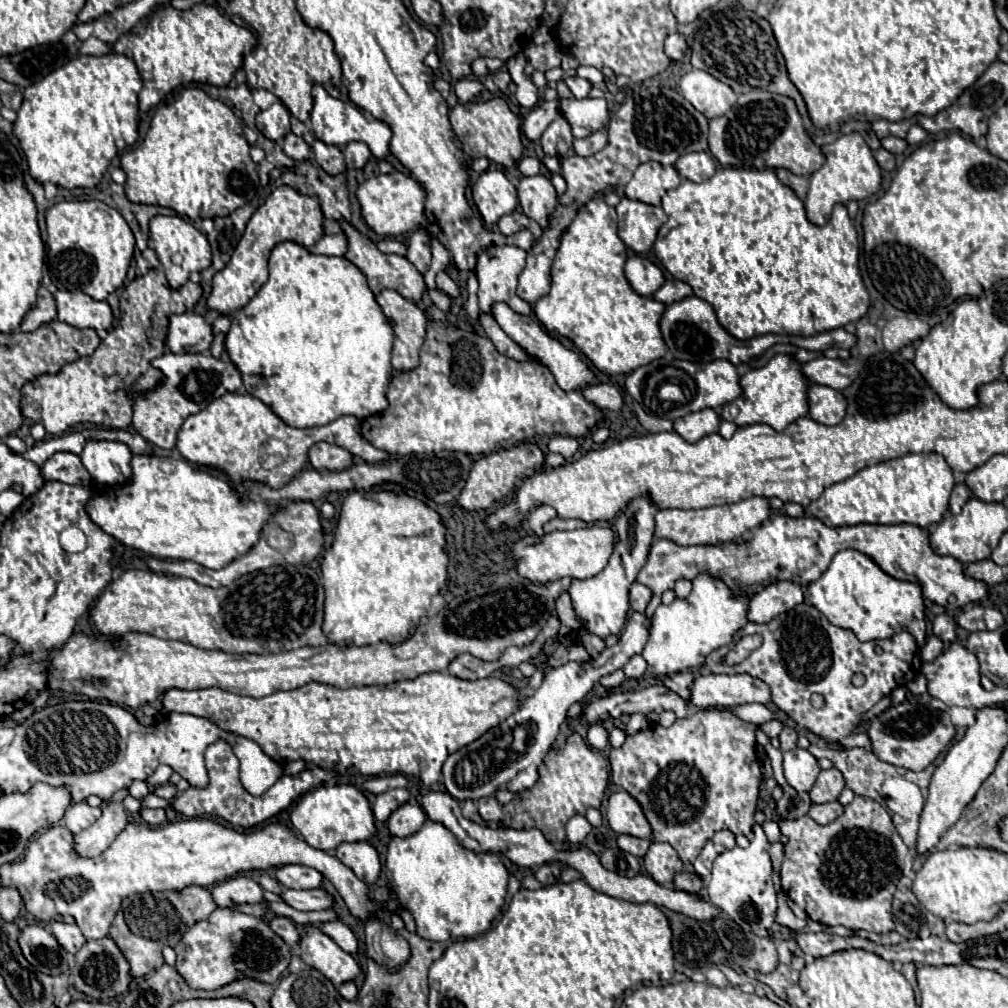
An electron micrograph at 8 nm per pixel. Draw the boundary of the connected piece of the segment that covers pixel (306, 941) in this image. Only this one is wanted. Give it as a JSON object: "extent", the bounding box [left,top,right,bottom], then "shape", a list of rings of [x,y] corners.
{"extent":[298,926,360,988],"shape":[[[308,926],[304,930],[298,946],[302,950],[300,958],[308,966],[322,972],[328,980],[332,980],[336,988],[344,982],[356,980],[356,976],[360,974],[356,960],[348,952],[344,952],[330,936],[314,926]]]}

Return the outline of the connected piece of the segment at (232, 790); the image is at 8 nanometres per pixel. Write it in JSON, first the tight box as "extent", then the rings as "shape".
{"extent":[176,740,330,828],"shape":[[[218,740],[216,744],[210,745],[205,752],[205,765],[208,768],[209,784],[206,788],[188,788],[182,796],[176,798],[176,812],[184,814],[186,818],[196,818],[196,816],[214,816],[214,818],[222,818],[234,826],[242,826],[242,828],[250,828],[256,826],[272,816],[276,816],[280,810],[288,808],[298,796],[306,794],[308,790],[324,784],[326,780],[330,780],[330,774],[318,766],[314,768],[304,768],[300,774],[296,776],[282,776],[282,780],[278,780],[270,790],[266,790],[262,796],[252,796],[244,790],[244,786],[240,784],[239,778],[239,761],[234,756],[232,748],[228,746],[228,742]]]}

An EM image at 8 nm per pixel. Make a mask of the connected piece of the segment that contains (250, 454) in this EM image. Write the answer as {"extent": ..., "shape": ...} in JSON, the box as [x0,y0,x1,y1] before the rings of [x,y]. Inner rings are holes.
{"extent":[176,392,388,488],"shape":[[[226,392],[224,396],[212,400],[198,414],[188,416],[188,420],[180,428],[176,448],[192,464],[216,466],[218,470],[224,470],[230,476],[232,484],[238,484],[240,480],[256,480],[256,482],[268,484],[272,488],[280,488],[280,486],[288,484],[288,480],[292,480],[298,474],[298,470],[302,470],[304,462],[308,460],[310,446],[320,440],[330,442],[330,444],[336,442],[338,446],[350,450],[354,456],[360,456],[362,460],[366,460],[370,464],[388,460],[388,454],[384,450],[374,448],[368,440],[362,438],[360,420],[356,416],[340,416],[324,426],[298,430],[298,428],[284,424],[262,400],[258,400],[250,394],[236,394],[236,392]],[[268,438],[278,438],[278,440],[286,442],[290,448],[290,456],[272,470],[262,468],[260,458],[258,458],[258,450]]]}

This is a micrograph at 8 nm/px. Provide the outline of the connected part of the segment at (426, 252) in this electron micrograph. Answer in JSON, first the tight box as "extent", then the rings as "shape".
{"extent":[406,228,432,274],"shape":[[[418,228],[412,238],[410,238],[410,244],[408,244],[408,254],[406,258],[424,274],[430,266],[430,260],[432,260],[432,252],[430,252],[430,236],[424,228]]]}

